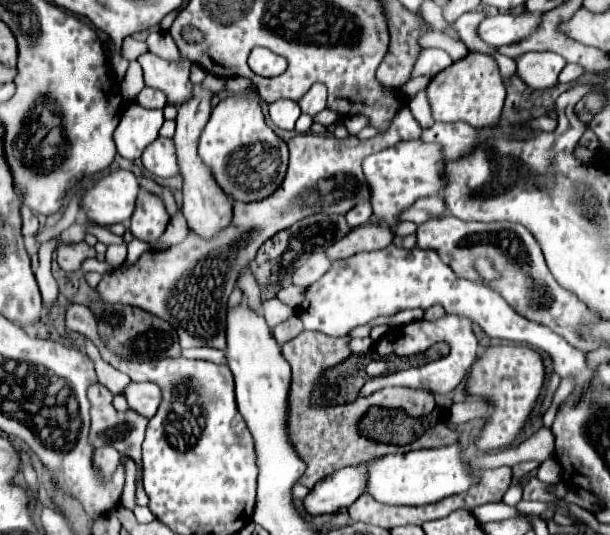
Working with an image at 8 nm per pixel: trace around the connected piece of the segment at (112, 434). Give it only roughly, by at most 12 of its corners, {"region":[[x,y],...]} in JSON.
{"region":[[92,386],[90,442],[106,442],[142,472],[148,418],[128,408],[118,412],[108,390]]}

